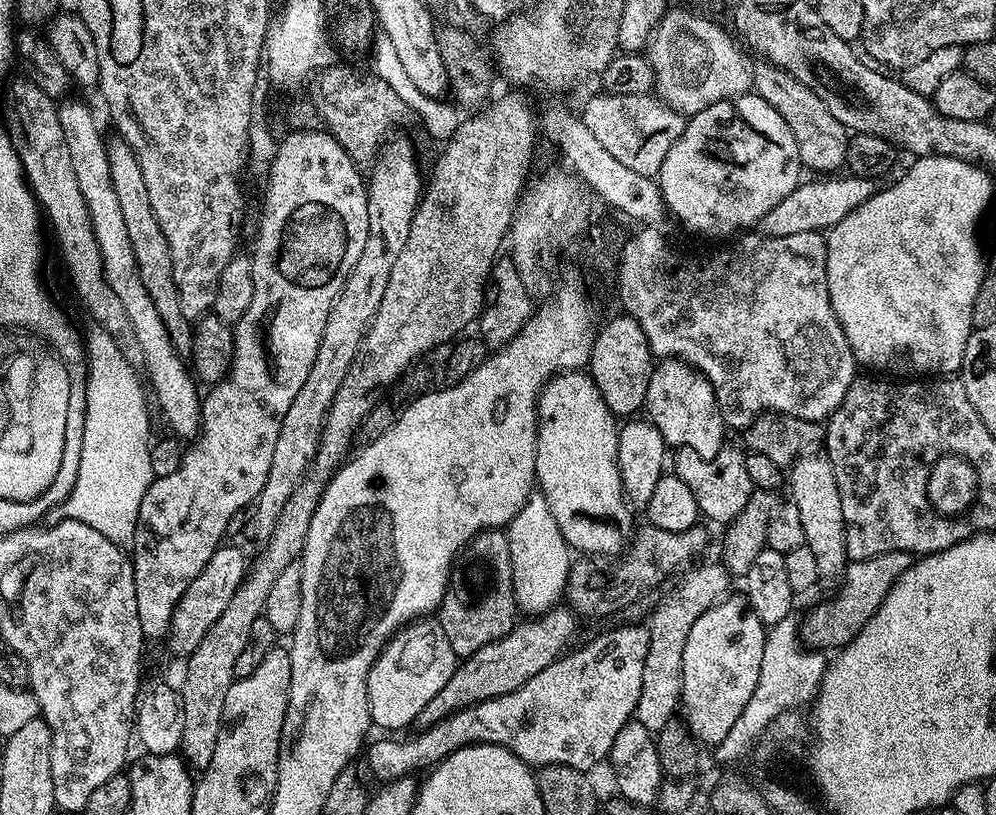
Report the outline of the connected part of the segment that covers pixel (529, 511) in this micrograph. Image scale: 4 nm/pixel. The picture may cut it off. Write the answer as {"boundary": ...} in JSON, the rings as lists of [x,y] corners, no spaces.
{"boundary":[[[539,490],[533,491],[522,510],[514,514],[506,526],[506,535],[517,609],[521,613],[528,612],[524,614],[529,617],[539,618],[561,603],[574,563],[573,553],[562,538],[562,530],[558,530],[558,522],[554,522],[554,514],[550,514],[550,506]]]}

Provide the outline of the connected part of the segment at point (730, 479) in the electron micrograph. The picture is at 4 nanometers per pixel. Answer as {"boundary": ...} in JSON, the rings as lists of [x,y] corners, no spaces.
{"boundary":[[[723,447],[713,460],[702,458],[689,448],[677,448],[674,452],[674,475],[682,478],[686,486],[690,486],[690,494],[694,494],[694,502],[698,502],[701,517],[705,521],[713,520],[714,523],[720,524],[719,526],[727,526],[738,518],[746,502],[750,502],[750,494],[754,491],[750,474],[746,474],[746,455],[737,448]]]}

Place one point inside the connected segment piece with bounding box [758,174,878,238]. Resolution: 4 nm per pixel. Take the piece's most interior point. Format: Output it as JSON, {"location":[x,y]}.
{"location":[815,207]}

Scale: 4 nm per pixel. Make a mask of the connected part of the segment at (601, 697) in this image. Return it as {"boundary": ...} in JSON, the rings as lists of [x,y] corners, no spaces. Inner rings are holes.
{"boundary":[[[643,623],[612,628],[609,632],[594,637],[585,648],[578,649],[576,653],[573,651],[567,658],[555,660],[550,666],[546,666],[546,670],[534,674],[530,682],[518,686],[518,690],[510,694],[495,696],[472,708],[460,708],[451,712],[434,726],[420,728],[417,736],[412,736],[409,740],[369,743],[366,748],[368,768],[377,782],[385,782],[416,774],[419,768],[431,769],[452,752],[468,748],[472,744],[501,744],[529,766],[565,764],[577,768],[579,772],[591,773],[595,764],[604,764],[609,759],[618,732],[633,719],[638,706],[638,694],[642,694],[642,666],[646,666],[646,650],[650,650],[650,634]]]}

